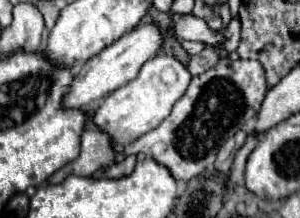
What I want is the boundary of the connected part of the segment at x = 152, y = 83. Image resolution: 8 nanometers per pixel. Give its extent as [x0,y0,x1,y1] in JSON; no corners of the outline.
[93,54,191,162]

